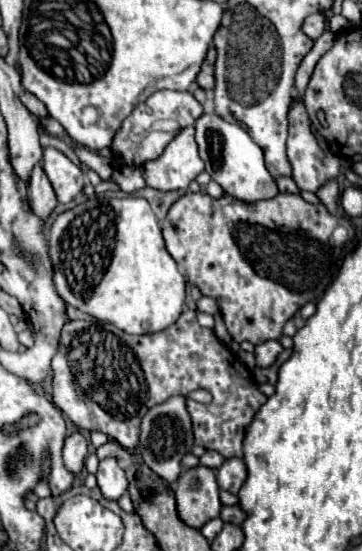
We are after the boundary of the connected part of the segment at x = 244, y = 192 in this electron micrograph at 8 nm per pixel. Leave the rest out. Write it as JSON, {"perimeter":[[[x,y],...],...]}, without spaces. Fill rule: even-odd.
{"perimeter":[[[202,114],[196,124],[196,142],[200,148],[200,158],[206,164],[206,172],[216,180],[222,190],[242,202],[260,202],[274,198],[278,194],[276,182],[266,170],[262,148],[248,136],[248,132],[238,124],[228,124],[218,114]]]}

